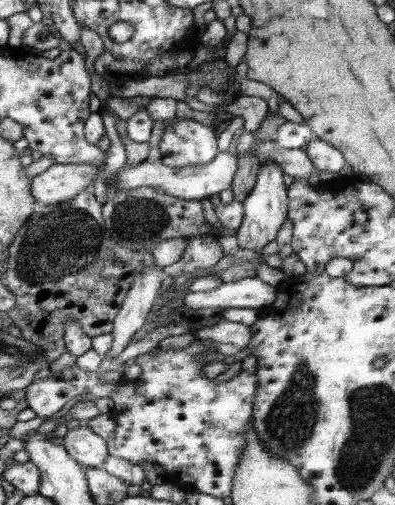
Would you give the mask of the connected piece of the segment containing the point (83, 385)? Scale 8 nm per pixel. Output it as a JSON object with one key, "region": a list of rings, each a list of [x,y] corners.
{"region":[[[78,366],[64,370],[60,374],[52,373],[50,378],[32,381],[24,390],[28,408],[36,412],[38,418],[50,418],[58,414],[64,404],[82,394],[90,392],[91,397],[96,399],[106,398],[113,394],[115,388],[124,380],[124,376],[118,381],[102,383],[99,379],[100,372],[87,372]]]}

